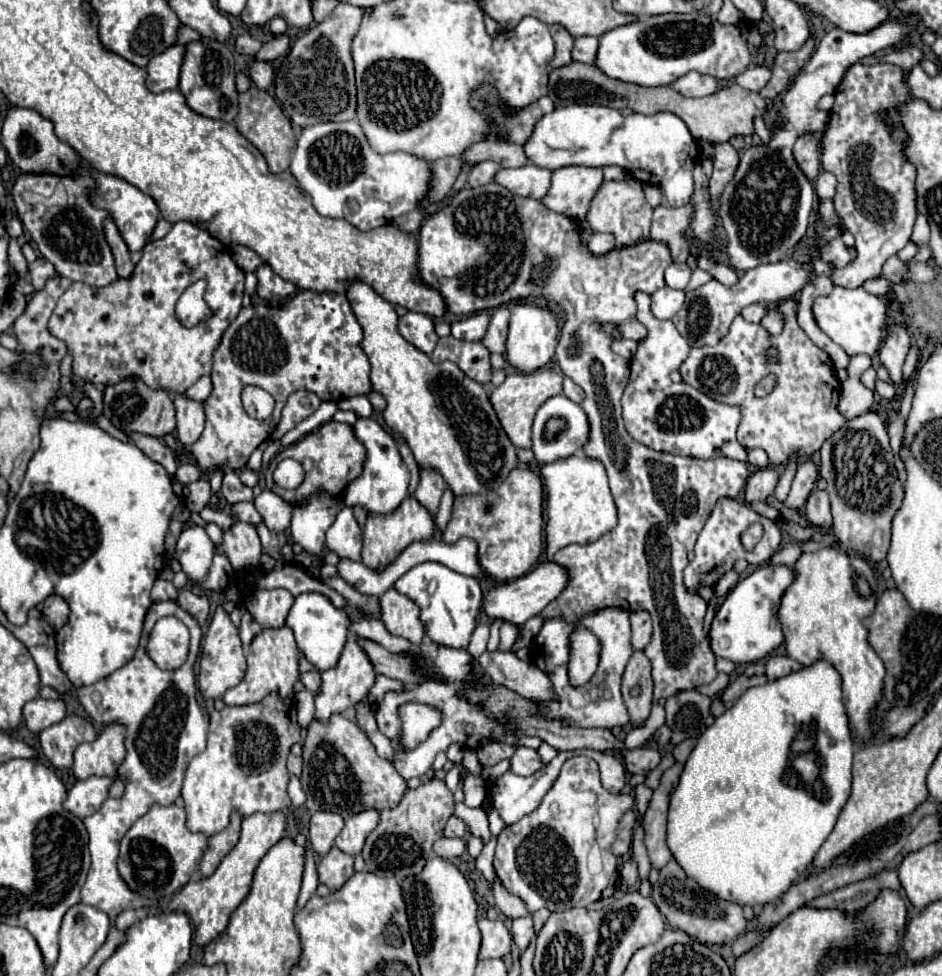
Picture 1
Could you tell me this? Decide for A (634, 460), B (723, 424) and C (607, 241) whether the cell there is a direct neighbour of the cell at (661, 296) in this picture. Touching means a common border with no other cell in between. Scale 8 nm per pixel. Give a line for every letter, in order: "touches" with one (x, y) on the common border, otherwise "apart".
A: touches (657, 290)
B: touches (653, 314)
C: apart

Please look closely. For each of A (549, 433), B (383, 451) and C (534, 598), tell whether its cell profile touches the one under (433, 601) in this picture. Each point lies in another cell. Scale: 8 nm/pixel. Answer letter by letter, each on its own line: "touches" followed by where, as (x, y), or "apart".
A: apart
B: apart
C: touches (482, 602)

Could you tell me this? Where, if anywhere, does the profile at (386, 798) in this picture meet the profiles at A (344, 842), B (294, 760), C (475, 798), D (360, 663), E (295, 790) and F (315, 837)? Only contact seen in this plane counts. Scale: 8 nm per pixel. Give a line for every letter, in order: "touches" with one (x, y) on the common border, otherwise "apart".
A: touches (362, 811)
B: touches (301, 760)
C: apart
D: touches (330, 717)
E: touches (303, 790)
F: touches (330, 812)

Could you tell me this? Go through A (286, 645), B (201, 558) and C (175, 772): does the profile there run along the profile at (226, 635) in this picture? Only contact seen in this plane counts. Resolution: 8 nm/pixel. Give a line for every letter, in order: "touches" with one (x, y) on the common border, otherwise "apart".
A: touches (242, 677)
B: apart
C: touches (197, 661)

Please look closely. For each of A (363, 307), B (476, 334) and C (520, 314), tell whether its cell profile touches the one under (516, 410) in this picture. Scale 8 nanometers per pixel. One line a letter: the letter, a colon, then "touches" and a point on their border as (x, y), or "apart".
A: touches (500, 421)
B: apart
C: touches (533, 370)

